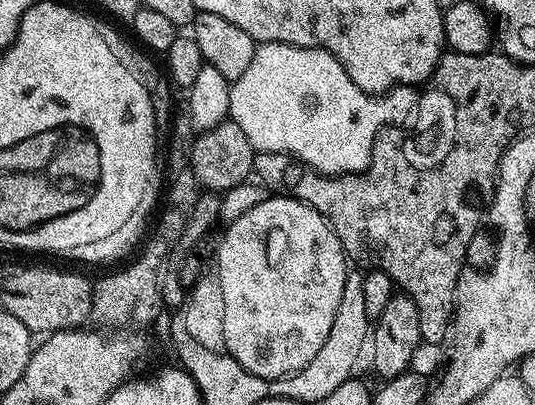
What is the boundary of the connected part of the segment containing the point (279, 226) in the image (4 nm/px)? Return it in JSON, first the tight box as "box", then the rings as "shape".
{"box":[215,196,347,381],"shape":[[[265,196],[262,202],[257,202],[250,210],[243,211],[226,228],[225,235],[222,236],[221,243],[217,246],[217,268],[215,268],[225,295],[222,340],[228,352],[236,356],[238,364],[251,372],[252,375],[269,381],[288,377],[305,368],[318,355],[319,349],[323,348],[327,335],[331,333],[331,324],[335,324],[335,312],[339,312],[339,300],[343,300],[343,284],[347,273],[345,262],[347,263],[347,255],[341,246],[339,236],[329,225],[329,219],[324,214],[315,212],[315,208],[311,208],[294,198]]]}

